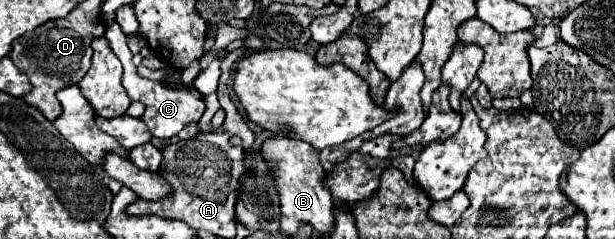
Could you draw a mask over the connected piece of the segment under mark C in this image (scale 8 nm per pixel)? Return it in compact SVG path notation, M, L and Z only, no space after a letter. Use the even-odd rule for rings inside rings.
M113 21L107 25L105 31L105 39L109 41L113 53L117 55L117 59L121 61L123 66L123 79L121 85L127 89L127 95L131 97L131 101L141 101L145 105L145 113L143 113L143 121L147 123L149 131L159 137L159 139L171 139L175 137L183 127L187 127L189 123L197 123L201 119L201 115L205 113L205 101L203 95L195 89L179 90L169 89L165 87L161 81L149 81L149 79L141 79L135 71L135 65L132 62L133 54L127 45L127 35L121 31L121 27Z

